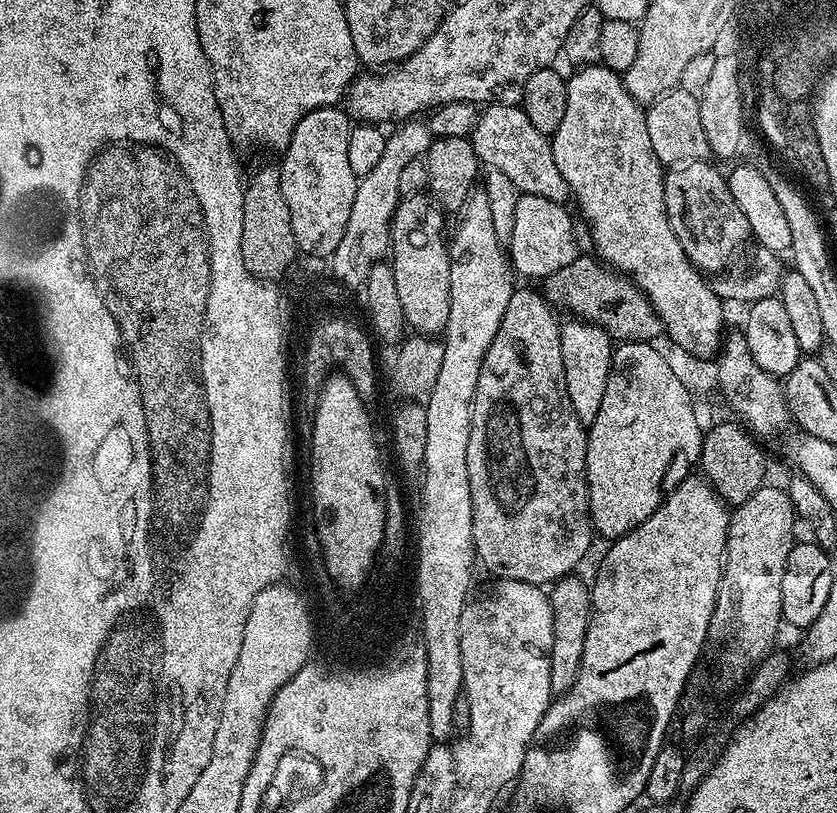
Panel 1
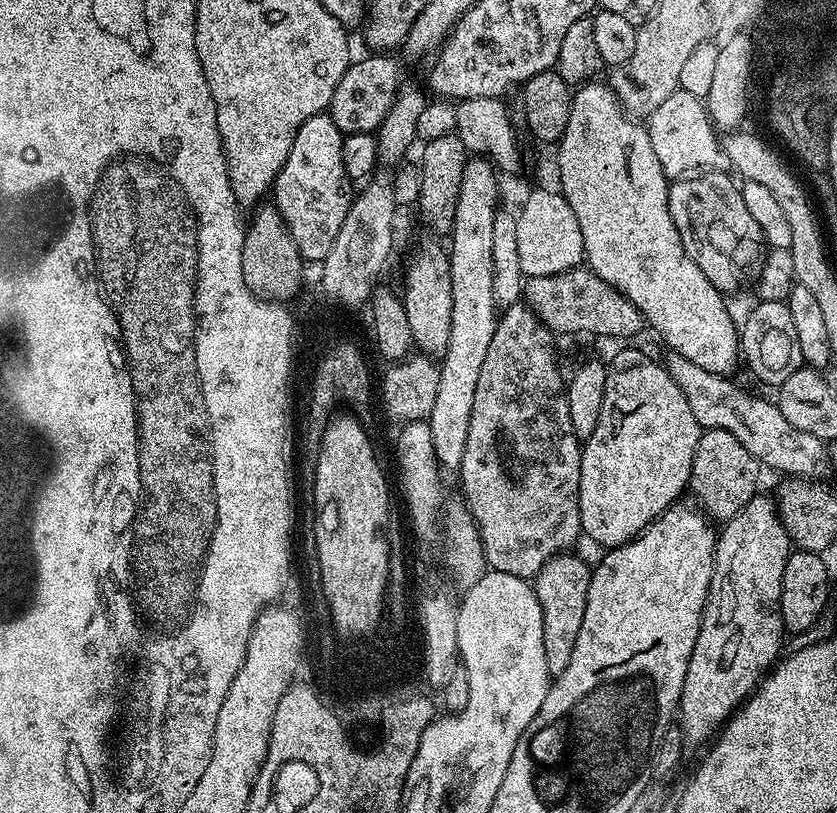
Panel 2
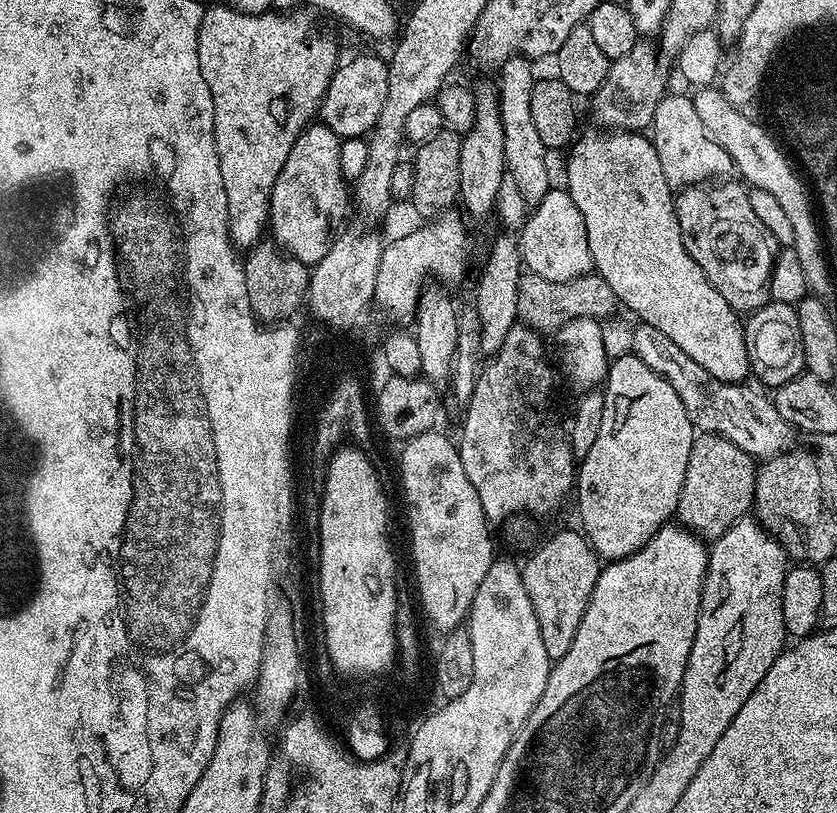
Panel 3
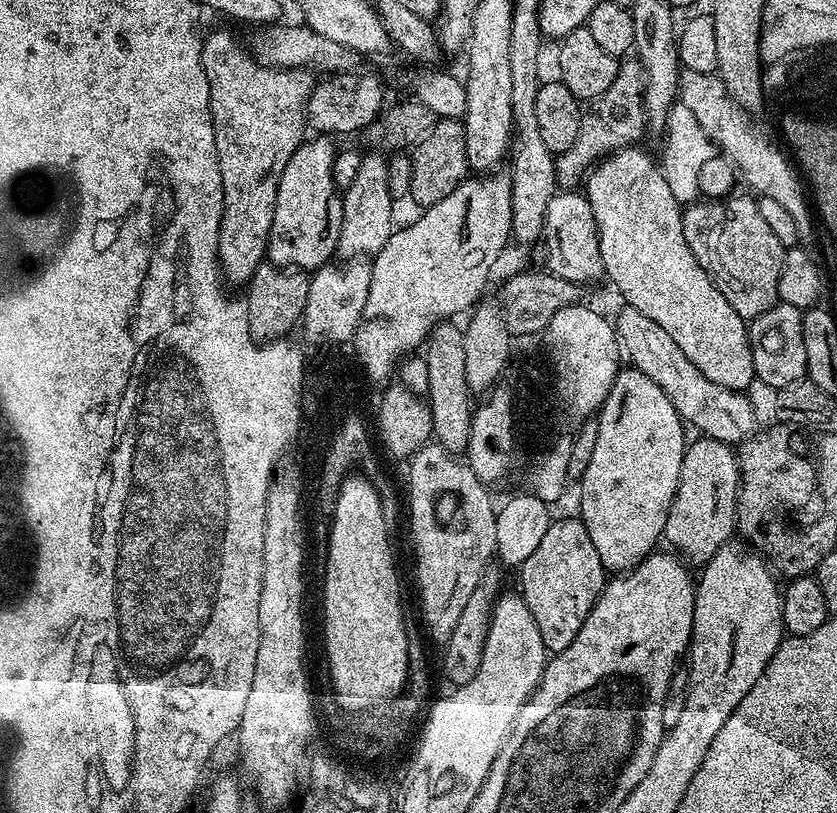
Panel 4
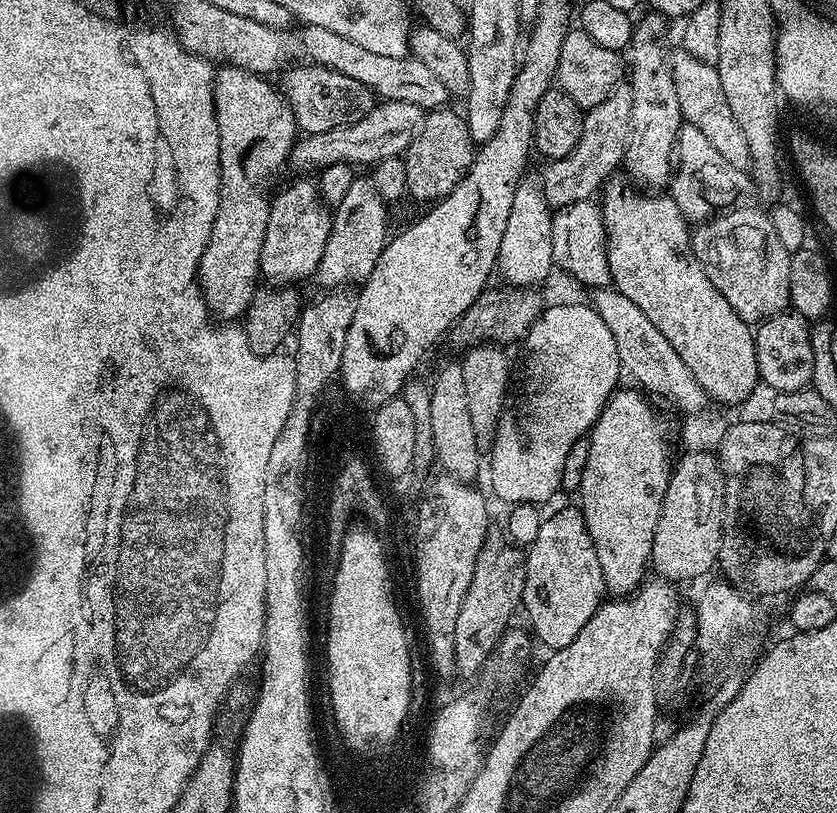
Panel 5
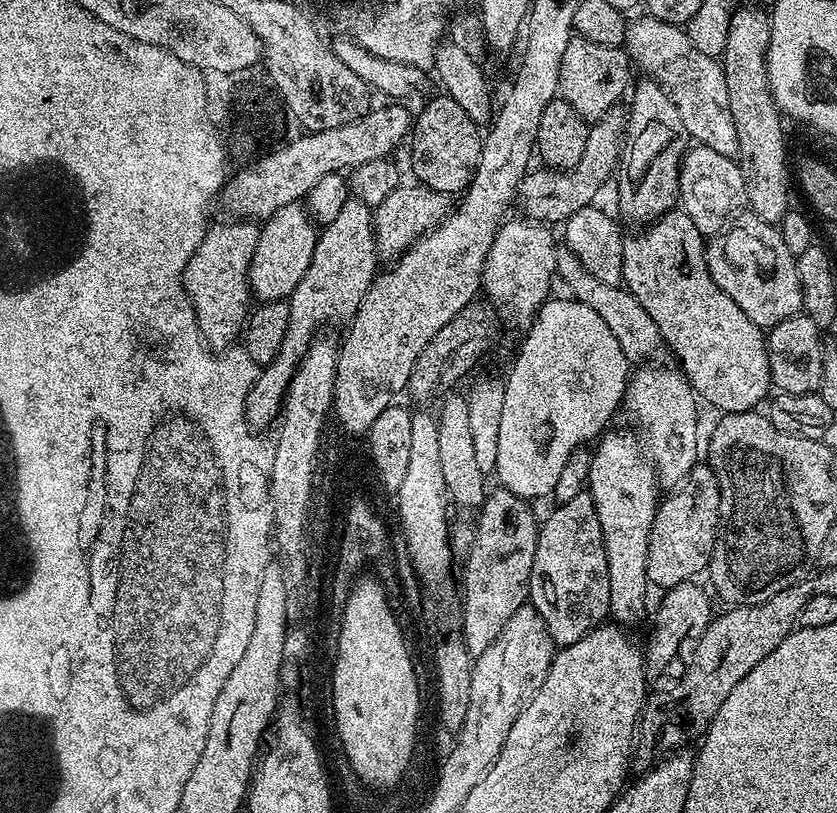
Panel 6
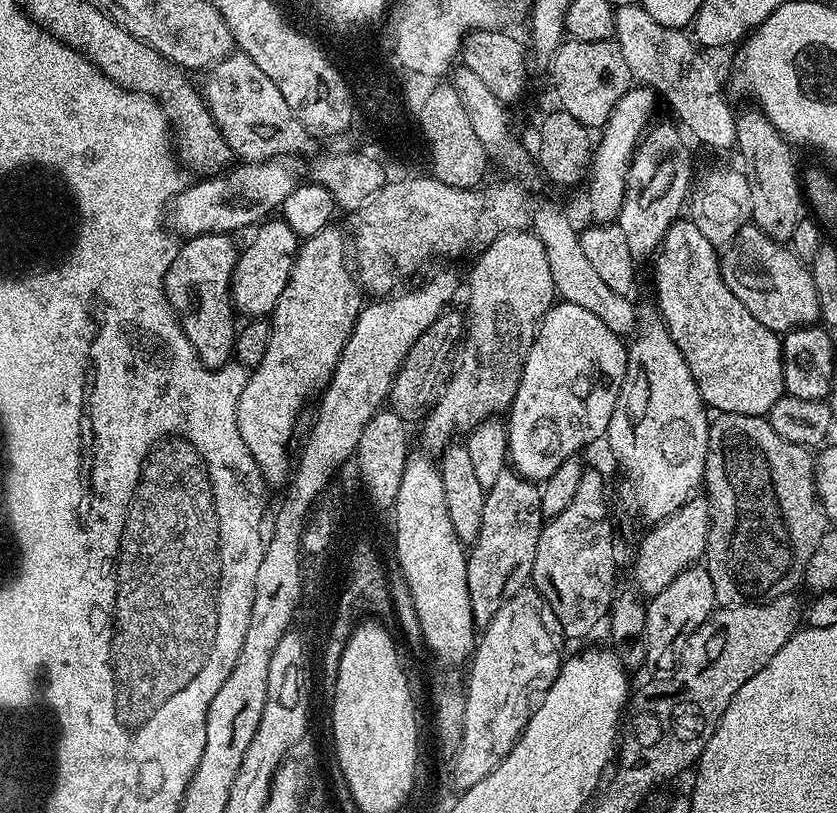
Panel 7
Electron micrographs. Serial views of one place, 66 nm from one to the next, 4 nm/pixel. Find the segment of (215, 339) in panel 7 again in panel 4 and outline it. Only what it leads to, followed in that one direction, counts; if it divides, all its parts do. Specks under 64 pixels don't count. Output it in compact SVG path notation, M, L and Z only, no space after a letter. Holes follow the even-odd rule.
M220 28L217 32L212 32L209 36L205 35L202 40L200 50L202 54L202 66L206 70L206 78L210 86L210 110L212 111L212 125L214 126L214 142L216 143L216 153L220 159L220 169L222 170L222 190L224 191L224 209L222 210L222 226L220 227L220 237L218 238L218 250L220 251L220 267L222 276L229 285L240 284L247 285L249 278L258 270L260 264L265 263L266 253L268 250L268 239L270 238L270 226L274 222L274 202L278 198L278 182L282 178L282 170L286 170L286 162L298 150L298 146L304 143L306 139L306 109L308 99L314 87L313 73L302 68L267 68L262 66L252 55L247 47L244 48L236 41L236 36L226 29Z

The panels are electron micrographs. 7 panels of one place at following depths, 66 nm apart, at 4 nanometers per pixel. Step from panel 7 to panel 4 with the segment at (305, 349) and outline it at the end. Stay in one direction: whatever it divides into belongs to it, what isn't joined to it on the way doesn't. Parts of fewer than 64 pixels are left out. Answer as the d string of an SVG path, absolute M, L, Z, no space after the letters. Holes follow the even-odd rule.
M372 150L361 155L358 175L342 192L342 230L338 234L338 252L344 258L371 258L392 236L392 204L388 181L389 157Z

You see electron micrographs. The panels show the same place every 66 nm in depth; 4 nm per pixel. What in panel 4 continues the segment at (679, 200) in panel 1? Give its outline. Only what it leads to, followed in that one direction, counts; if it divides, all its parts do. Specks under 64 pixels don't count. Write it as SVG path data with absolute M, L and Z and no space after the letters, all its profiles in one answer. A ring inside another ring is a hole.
M751 195L704 198L683 209L682 230L696 261L706 270L714 286L751 322L778 303L778 278L782 274L785 246L774 238L762 219L759 203Z

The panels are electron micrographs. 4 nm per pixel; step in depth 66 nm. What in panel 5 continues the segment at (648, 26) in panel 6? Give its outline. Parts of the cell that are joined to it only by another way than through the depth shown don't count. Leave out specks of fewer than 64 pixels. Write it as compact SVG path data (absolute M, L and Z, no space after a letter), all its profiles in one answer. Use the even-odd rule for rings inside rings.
M686 51L677 52L677 56L671 57L670 67L676 80L678 106L682 106L685 121L698 126L698 130L706 134L706 138L714 145L714 150L718 150L718 154L722 154L730 166L747 169L750 161L746 138L742 138L742 130L738 130L738 122L734 122L730 106L726 106L726 94L722 94L722 78L718 78L716 66L702 62Z

